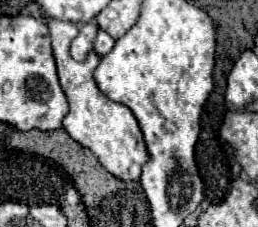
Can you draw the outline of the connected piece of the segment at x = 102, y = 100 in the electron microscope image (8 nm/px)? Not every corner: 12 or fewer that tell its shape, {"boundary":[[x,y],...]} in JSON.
{"boundary":[[48,19],[70,113],[64,129],[122,181],[148,159],[134,113],[100,93],[78,27]]}

